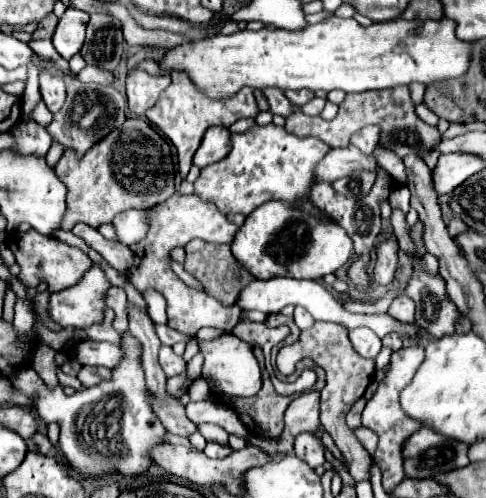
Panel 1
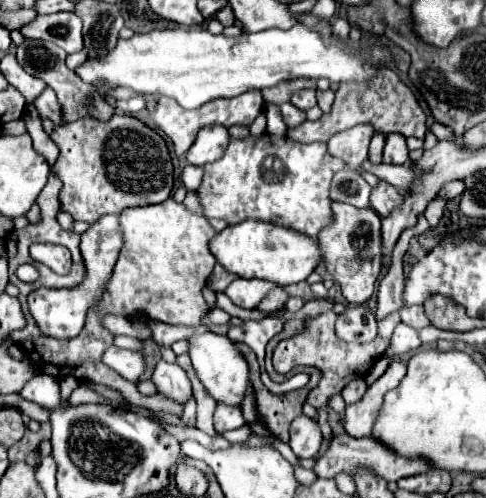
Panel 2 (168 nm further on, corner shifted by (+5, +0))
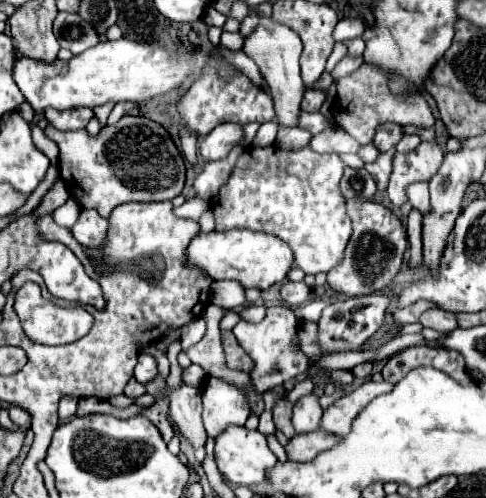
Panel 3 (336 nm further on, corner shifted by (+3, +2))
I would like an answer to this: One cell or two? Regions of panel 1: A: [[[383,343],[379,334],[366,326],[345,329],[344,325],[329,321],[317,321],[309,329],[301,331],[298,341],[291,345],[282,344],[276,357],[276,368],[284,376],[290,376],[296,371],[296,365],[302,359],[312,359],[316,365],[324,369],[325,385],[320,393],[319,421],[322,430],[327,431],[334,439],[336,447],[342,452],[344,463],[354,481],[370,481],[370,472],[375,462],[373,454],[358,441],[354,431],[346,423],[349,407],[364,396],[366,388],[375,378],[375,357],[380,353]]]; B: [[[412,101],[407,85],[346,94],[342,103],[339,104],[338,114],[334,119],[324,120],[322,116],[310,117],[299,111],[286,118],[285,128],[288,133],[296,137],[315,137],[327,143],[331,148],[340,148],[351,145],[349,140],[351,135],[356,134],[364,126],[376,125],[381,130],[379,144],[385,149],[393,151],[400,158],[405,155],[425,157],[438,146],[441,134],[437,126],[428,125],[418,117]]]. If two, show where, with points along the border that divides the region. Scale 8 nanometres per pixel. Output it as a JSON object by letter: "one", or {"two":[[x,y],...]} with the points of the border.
{"A":{"two":[[349,330],[348,338],[354,349],[363,356],[374,359]]},"B":"one"}

